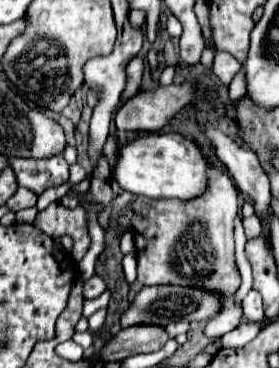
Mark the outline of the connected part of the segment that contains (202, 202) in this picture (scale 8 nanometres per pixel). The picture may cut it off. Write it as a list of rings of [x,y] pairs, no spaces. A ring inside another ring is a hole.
[[[206,159],[208,181],[202,195],[182,201],[182,199],[148,199],[136,197],[126,207],[122,207],[118,215],[120,235],[130,231],[134,235],[136,261],[138,261],[138,281],[142,285],[182,285],[182,287],[198,287],[208,293],[220,295],[220,311],[206,321],[204,335],[210,339],[218,339],[224,333],[236,329],[242,323],[242,305],[234,299],[242,279],[236,265],[234,255],[234,217],[238,215],[238,191],[232,179],[218,169],[210,159]]]

